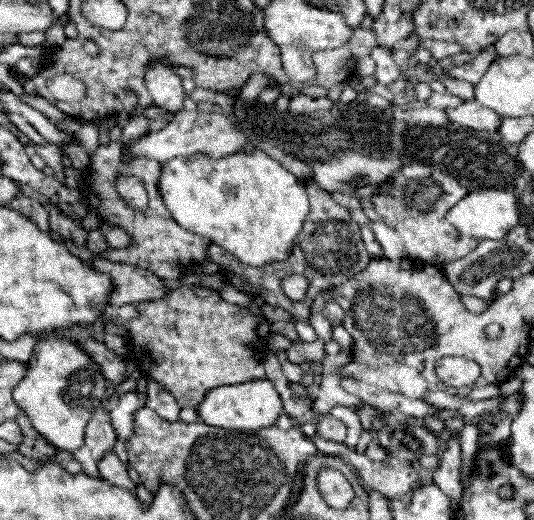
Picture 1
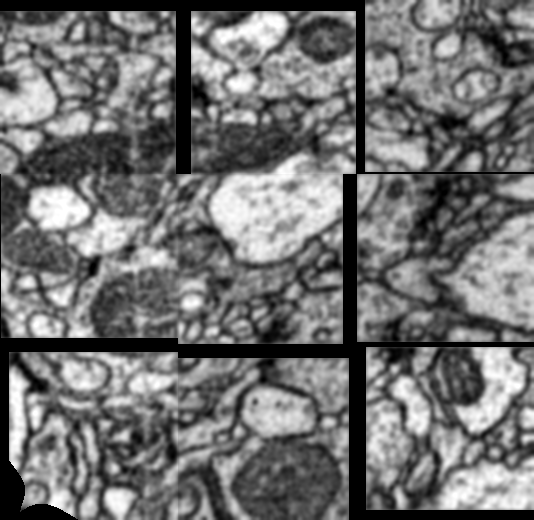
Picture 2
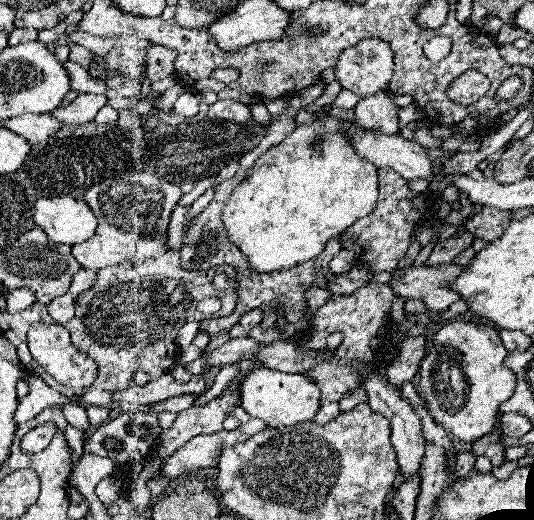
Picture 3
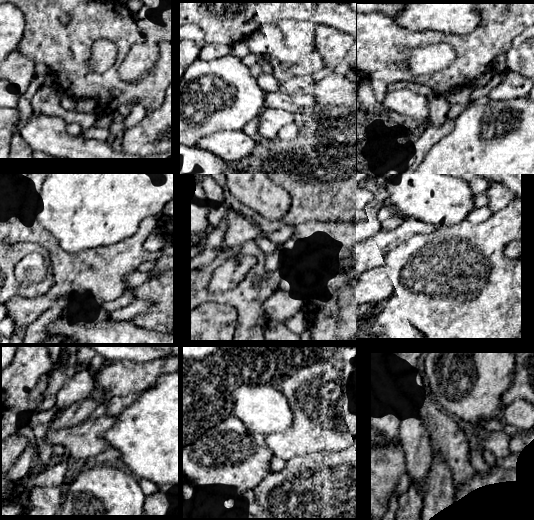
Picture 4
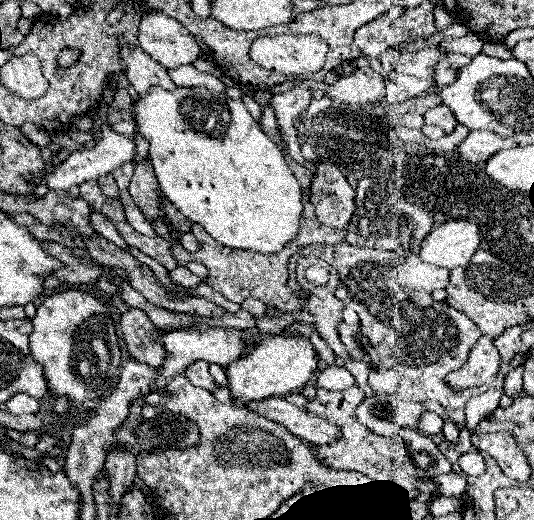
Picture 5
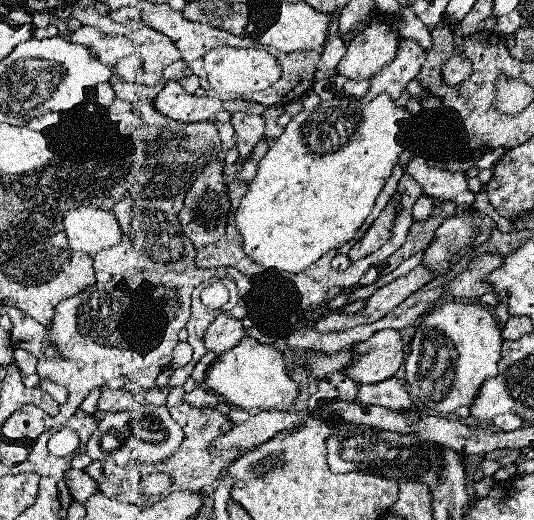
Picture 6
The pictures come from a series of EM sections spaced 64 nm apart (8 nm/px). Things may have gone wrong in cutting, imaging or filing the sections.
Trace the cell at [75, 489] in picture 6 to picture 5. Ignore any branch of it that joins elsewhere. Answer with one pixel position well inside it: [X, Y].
[444, 506]

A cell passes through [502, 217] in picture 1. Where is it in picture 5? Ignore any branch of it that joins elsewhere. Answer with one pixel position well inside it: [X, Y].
[450, 246]

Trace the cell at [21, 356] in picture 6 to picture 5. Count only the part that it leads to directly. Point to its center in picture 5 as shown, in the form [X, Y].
[477, 407]

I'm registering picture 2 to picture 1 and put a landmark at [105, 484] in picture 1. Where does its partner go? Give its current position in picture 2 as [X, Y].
[438, 474]

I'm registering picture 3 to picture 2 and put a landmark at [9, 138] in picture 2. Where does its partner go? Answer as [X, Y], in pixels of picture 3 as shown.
[11, 127]

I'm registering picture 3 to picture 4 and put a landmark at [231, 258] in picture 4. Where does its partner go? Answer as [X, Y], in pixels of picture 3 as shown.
[34, 423]

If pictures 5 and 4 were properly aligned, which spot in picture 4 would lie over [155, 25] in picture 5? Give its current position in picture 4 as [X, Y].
[9, 12]

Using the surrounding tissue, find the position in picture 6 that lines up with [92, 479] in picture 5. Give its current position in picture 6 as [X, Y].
[441, 497]

